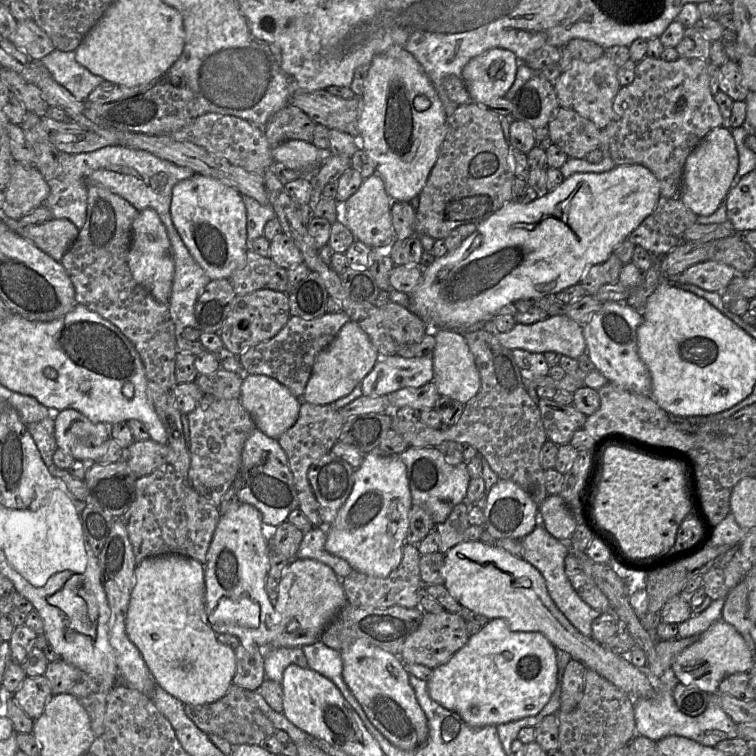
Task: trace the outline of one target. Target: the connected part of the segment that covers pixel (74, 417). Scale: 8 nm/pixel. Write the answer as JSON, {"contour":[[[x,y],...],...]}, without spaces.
{"contour":[[[65,409],[53,412],[57,448],[87,465],[96,463],[106,452],[110,427],[94,423],[81,412]]]}

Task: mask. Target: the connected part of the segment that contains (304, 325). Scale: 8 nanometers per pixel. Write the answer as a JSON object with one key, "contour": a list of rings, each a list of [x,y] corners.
{"contour":[[[341,311],[306,320],[290,316],[286,325],[271,339],[261,342],[238,357],[245,373],[265,375],[286,386],[298,399],[302,399],[312,373],[316,357],[337,336],[343,325],[350,321],[348,314]]]}

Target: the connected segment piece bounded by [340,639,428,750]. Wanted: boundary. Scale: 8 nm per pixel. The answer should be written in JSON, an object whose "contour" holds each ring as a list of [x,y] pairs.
{"contour":[[[362,639],[340,654],[342,678],[377,730],[402,750],[414,750],[423,745],[428,737],[427,718],[417,702],[400,657]]]}

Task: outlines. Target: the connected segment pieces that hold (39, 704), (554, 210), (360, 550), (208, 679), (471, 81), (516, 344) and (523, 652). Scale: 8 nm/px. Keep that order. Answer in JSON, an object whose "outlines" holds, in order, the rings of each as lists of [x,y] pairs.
{"outlines":[[[[44,675],[27,676],[13,698],[26,715],[35,720],[43,713],[52,695],[49,681]]],[[[627,164],[627,165],[619,165],[615,166],[613,169],[606,171],[606,172],[601,172],[601,173],[574,173],[570,177],[564,179],[564,181],[558,185],[555,189],[552,191],[549,191],[547,194],[545,194],[543,197],[538,197],[534,201],[524,204],[519,201],[511,201],[507,204],[505,204],[501,209],[499,209],[497,212],[495,212],[492,216],[490,216],[487,220],[483,221],[482,223],[478,224],[476,227],[476,230],[467,238],[464,238],[458,248],[451,252],[447,252],[444,256],[435,258],[430,264],[425,265],[423,267],[422,271],[422,278],[419,282],[419,284],[414,288],[414,290],[410,293],[408,293],[409,297],[409,310],[420,317],[422,321],[426,325],[426,332],[427,332],[427,327],[428,329],[431,329],[433,332],[439,331],[439,330],[451,330],[451,331],[456,331],[458,329],[466,329],[469,326],[477,323],[477,322],[487,322],[495,317],[495,313],[498,309],[503,307],[506,304],[509,303],[514,303],[517,300],[522,300],[522,299],[533,299],[533,298],[541,298],[544,296],[555,296],[558,292],[573,286],[575,284],[580,283],[582,280],[583,275],[587,272],[587,270],[595,265],[595,264],[600,264],[602,262],[605,262],[610,255],[613,253],[615,247],[623,242],[624,240],[627,239],[628,235],[635,230],[641,222],[649,216],[653,210],[655,209],[657,202],[660,198],[660,189],[659,189],[659,182],[657,178],[654,176],[654,174],[645,166],[641,164]]],[[[371,451],[364,455],[362,464],[355,470],[352,491],[334,522],[327,527],[325,549],[330,554],[346,560],[353,570],[376,577],[387,577],[401,563],[411,507],[412,496],[407,469],[400,456]]],[[[166,554],[144,559],[137,564],[134,572],[134,585],[130,595],[130,601],[126,616],[126,633],[131,642],[140,651],[147,667],[153,675],[156,683],[173,697],[180,700],[183,704],[202,705],[215,702],[222,698],[229,687],[232,685],[232,679],[235,674],[236,662],[235,651],[230,647],[220,643],[216,632],[211,628],[205,609],[205,568],[202,563],[194,558],[179,554]]],[[[494,48],[473,57],[462,70],[462,79],[473,102],[486,105],[495,98],[504,97],[512,86],[518,67],[518,58],[508,49]]],[[[566,315],[547,316],[533,324],[515,323],[513,328],[495,335],[510,350],[523,349],[534,353],[555,352],[578,359],[586,352],[583,325]]],[[[502,618],[491,619],[481,630],[471,636],[468,642],[459,649],[447,662],[433,669],[431,678],[427,681],[430,697],[442,707],[457,713],[463,721],[471,726],[494,725],[519,720],[538,714],[550,699],[556,688],[557,679],[557,649],[539,632],[517,632],[509,629],[507,622]]]]}

